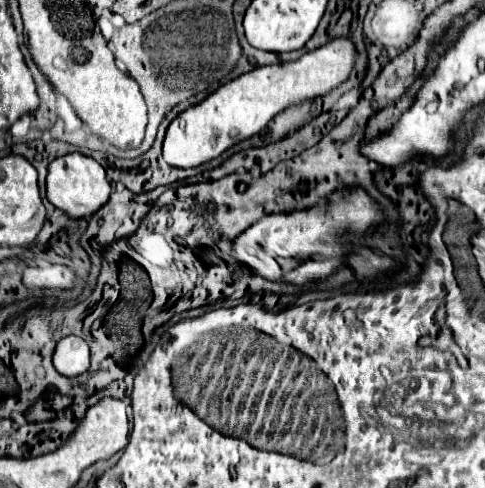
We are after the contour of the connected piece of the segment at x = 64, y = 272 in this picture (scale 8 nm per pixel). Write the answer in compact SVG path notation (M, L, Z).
M51 266L51 268L27 268L23 274L23 284L27 288L71 288L73 272L67 266Z

